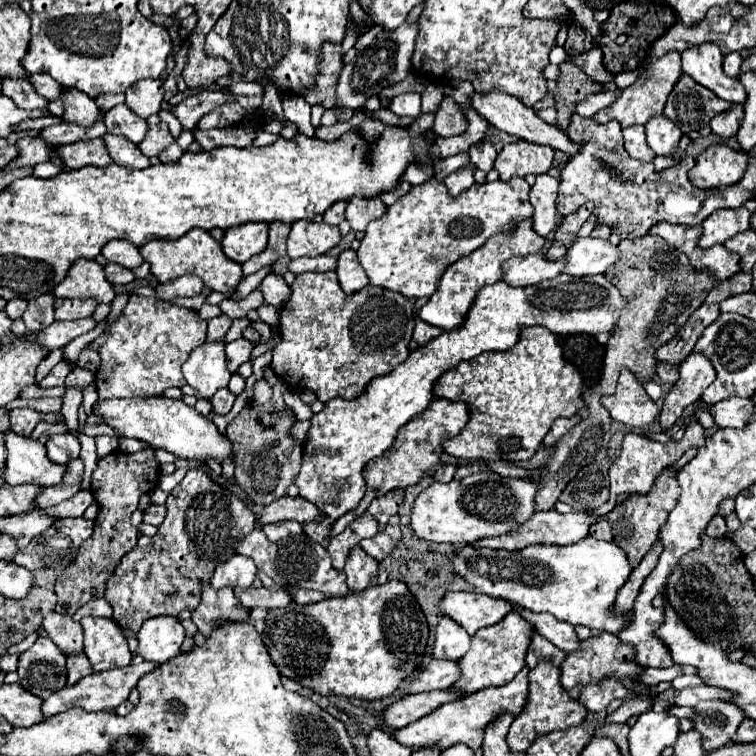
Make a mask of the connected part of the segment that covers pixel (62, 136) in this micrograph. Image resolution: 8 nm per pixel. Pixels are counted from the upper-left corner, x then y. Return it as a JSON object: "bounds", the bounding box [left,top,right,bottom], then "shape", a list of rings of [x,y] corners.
{"bounds":[39,117,105,147],"shape":[[[99,117],[95,127],[91,127],[91,129],[79,127],[75,123],[59,123],[59,125],[51,125],[51,127],[45,127],[43,131],[39,131],[39,137],[51,147],[67,145],[73,141],[87,141],[87,139],[95,139],[95,137],[103,137],[103,135],[105,135],[103,117]]]}

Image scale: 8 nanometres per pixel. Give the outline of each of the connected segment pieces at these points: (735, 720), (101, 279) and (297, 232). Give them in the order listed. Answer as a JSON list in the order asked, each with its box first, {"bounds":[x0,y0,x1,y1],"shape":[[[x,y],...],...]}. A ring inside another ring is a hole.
[{"bounds":[695,701,743,751],"shape":[[[701,701],[695,707],[695,729],[703,735],[703,747],[707,751],[721,749],[733,743],[733,737],[743,721],[743,711],[737,705],[721,701]]]},{"bounds":[55,261,115,303],"shape":[[[75,261],[65,281],[55,287],[55,297],[63,299],[95,299],[97,303],[111,303],[115,297],[113,285],[105,279],[103,267],[97,261]]]},{"bounds":[287,219,341,259],"shape":[[[303,219],[291,225],[291,233],[287,239],[287,255],[291,259],[317,257],[327,253],[339,241],[341,241],[341,235],[337,227]]]}]

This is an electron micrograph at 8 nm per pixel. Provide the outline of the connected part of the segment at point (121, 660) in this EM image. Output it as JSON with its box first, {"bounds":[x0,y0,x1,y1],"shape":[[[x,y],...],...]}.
{"bounds":[83,617,131,671],"shape":[[[83,617],[85,655],[89,657],[93,671],[107,671],[125,667],[131,663],[131,651],[123,629],[109,617]]]}

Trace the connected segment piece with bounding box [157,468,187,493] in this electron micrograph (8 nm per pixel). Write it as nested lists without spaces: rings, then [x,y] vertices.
[[[180,468],[170,475],[160,475],[157,488],[170,493],[180,483],[186,473],[187,469]]]

